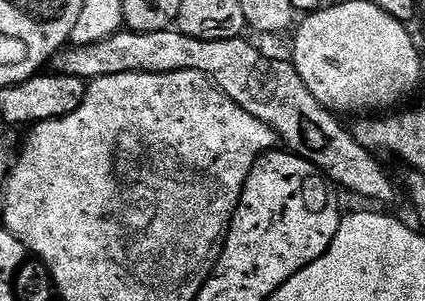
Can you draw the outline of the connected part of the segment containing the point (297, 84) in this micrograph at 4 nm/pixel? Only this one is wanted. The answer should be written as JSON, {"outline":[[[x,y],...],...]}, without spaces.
{"outline":[[[176,27],[154,32],[120,30],[94,44],[66,47],[53,57],[51,68],[54,73],[62,72],[86,82],[132,72],[198,72],[212,80],[220,92],[231,98],[231,102],[243,106],[251,118],[259,118],[259,122],[266,124],[288,151],[314,164],[330,184],[338,189],[346,188],[365,200],[382,200],[385,204],[393,200],[393,180],[377,161],[380,159],[365,149],[353,137],[352,131],[337,121],[340,119],[334,113],[315,102],[315,94],[303,86],[303,78],[299,78],[288,59],[272,60],[255,45],[248,44],[245,38],[201,41]]]}

